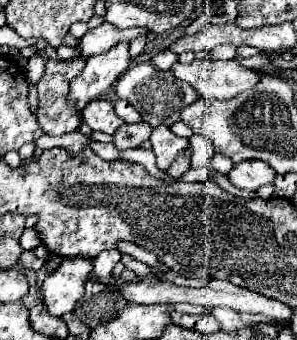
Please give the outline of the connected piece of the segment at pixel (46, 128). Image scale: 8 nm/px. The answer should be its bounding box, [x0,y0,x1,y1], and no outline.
[39,57,85,135]

